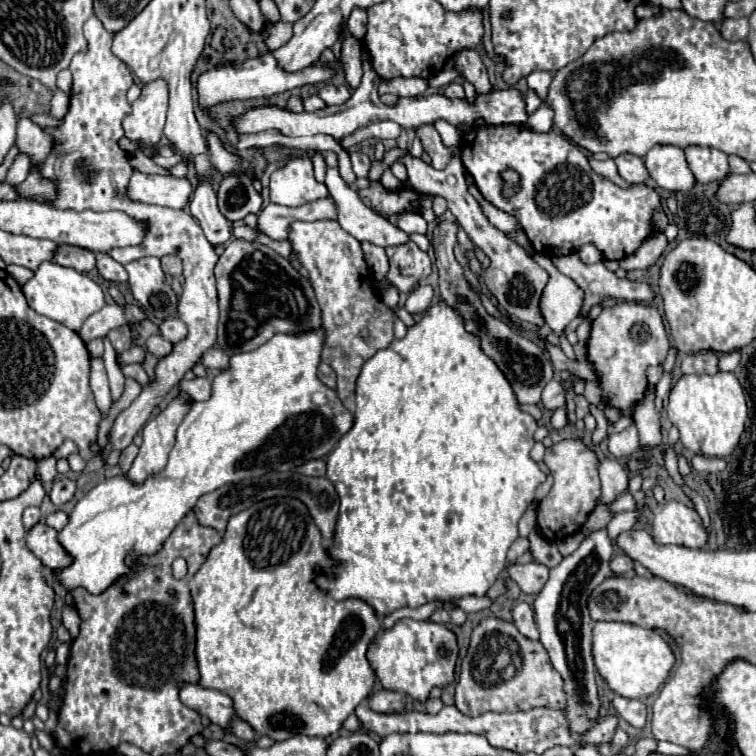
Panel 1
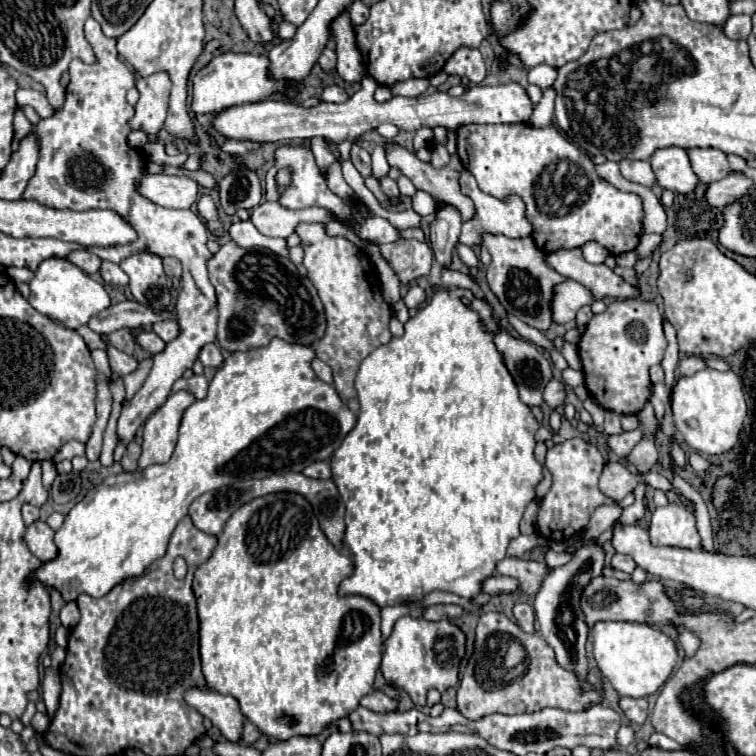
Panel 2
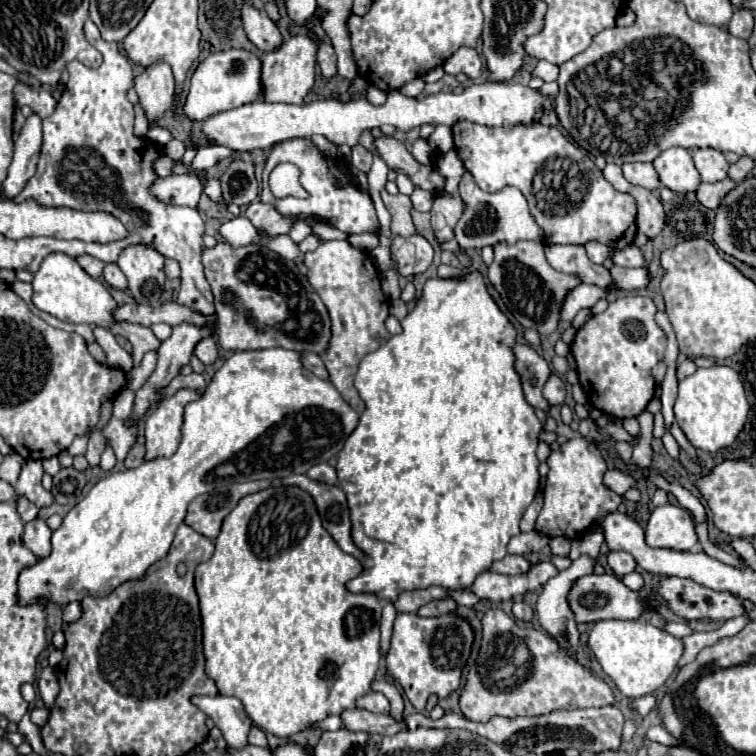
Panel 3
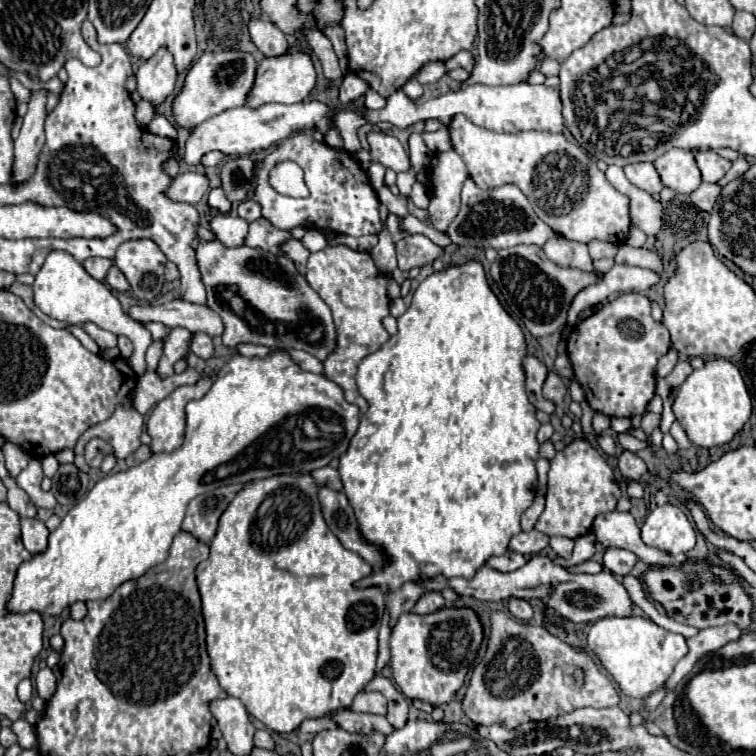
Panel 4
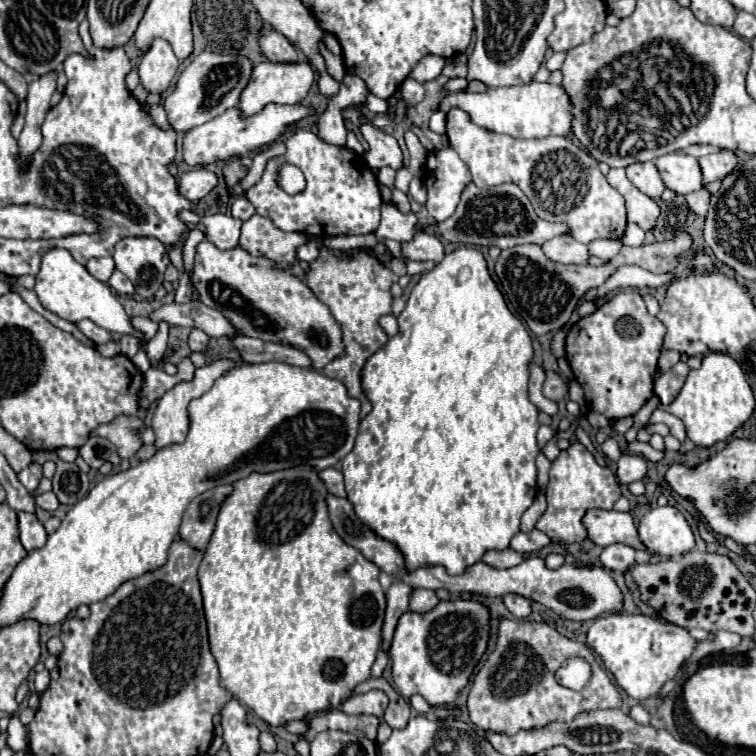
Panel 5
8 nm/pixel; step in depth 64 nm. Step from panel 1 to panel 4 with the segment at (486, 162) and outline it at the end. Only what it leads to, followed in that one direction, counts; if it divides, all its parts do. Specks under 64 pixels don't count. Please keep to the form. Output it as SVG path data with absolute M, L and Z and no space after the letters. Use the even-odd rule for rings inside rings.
M462 114L452 118L448 130L454 150L462 156L478 188L498 188L504 184L518 186L532 204L536 216L566 240L584 244L590 240L604 240L616 246L628 240L630 200L612 188L588 152L568 142L564 134L492 132L472 124Z

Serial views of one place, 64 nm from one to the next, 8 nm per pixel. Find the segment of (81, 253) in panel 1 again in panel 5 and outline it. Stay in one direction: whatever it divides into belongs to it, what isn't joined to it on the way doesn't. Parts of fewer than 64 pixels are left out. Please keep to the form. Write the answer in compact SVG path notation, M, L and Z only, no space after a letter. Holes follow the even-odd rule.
M92 258L86 262L86 270L100 282L108 282L112 270L114 270L114 260L108 258Z

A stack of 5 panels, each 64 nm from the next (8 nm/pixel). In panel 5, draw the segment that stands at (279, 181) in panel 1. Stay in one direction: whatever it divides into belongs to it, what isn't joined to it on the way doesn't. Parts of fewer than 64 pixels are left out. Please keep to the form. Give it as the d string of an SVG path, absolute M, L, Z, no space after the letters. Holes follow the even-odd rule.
M302 128L288 136L284 144L286 152L270 158L260 182L246 192L246 198L256 206L258 214L268 216L280 230L302 232L316 238L376 232L380 224L382 198L376 176L358 154L350 152L348 148L326 144L316 134ZM280 164L294 164L304 172L306 190L302 194L290 196L278 188L276 174Z

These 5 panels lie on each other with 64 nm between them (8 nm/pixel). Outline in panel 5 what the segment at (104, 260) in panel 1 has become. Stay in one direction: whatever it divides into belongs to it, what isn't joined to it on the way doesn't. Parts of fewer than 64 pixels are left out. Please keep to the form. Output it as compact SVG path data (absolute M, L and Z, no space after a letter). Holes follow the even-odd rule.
M114 270L110 280L108 280L108 286L114 288L118 294L134 294L134 286L132 282L120 272L120 270Z

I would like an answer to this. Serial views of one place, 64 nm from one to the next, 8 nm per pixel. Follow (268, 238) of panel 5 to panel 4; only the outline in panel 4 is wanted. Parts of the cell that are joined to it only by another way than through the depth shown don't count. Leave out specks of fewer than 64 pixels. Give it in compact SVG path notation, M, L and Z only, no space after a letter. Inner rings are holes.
M256 220L250 224L250 232L246 236L246 246L250 248L262 248L268 250L272 254L280 254L280 244L284 240L290 238L290 232L278 230L272 224L268 224L268 220Z

